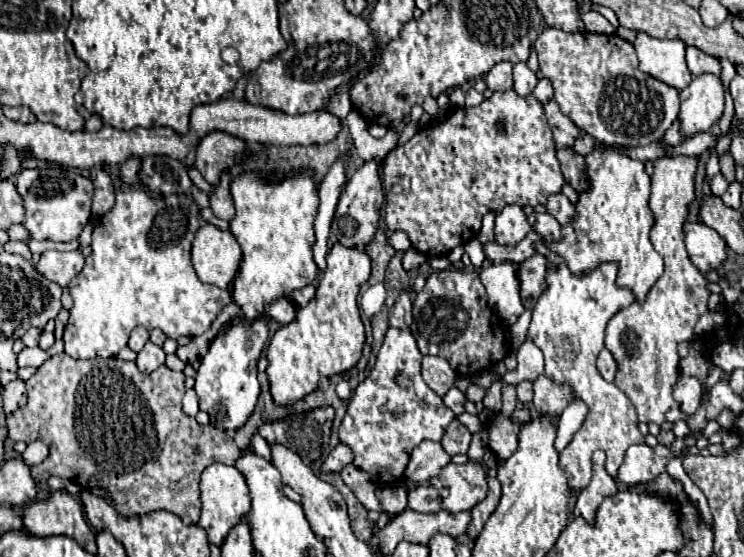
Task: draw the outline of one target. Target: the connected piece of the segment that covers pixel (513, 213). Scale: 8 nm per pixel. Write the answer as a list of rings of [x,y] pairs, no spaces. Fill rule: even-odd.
[[[508,205],[496,215],[494,235],[498,245],[518,245],[530,231],[532,227],[526,221],[522,207],[518,205]]]

